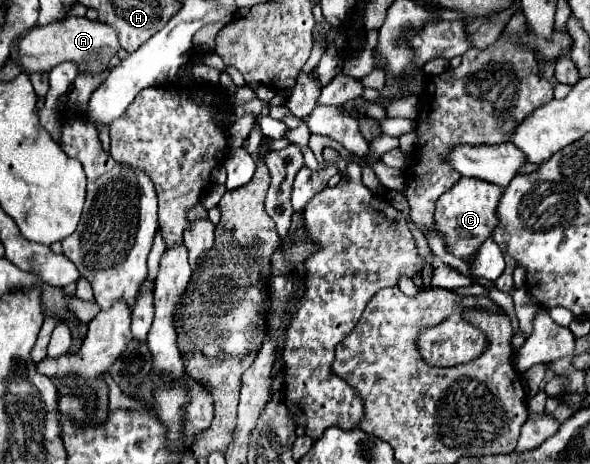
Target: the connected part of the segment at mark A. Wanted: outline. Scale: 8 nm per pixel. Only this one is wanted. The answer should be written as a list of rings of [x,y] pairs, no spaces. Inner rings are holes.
[[[71,16],[61,24],[37,26],[19,40],[19,58],[21,66],[27,72],[49,72],[53,66],[69,60],[77,64],[79,74],[97,76],[109,66],[109,62],[117,56],[119,50],[121,50],[119,36],[115,34],[113,26],[79,16]]]

